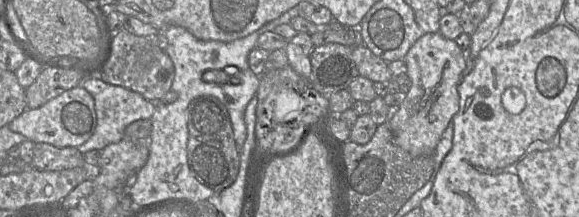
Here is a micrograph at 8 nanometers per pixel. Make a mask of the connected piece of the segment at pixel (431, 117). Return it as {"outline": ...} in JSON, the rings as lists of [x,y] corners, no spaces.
{"outline":[[[440,32],[427,33],[414,43],[404,61],[411,87],[399,110],[388,122],[389,127],[395,143],[406,152],[413,156],[433,155],[458,109],[459,84],[466,73],[467,52]]]}

